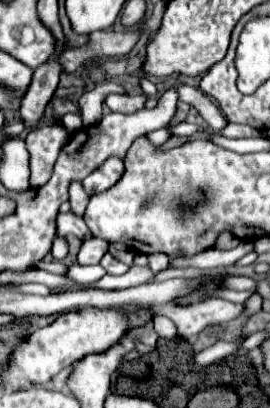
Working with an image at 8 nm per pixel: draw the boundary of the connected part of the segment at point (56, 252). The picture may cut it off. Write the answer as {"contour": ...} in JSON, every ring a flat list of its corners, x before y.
{"contour":[[56,236,54,246,52,246,52,256,58,258,58,260,62,260,66,254,68,254,68,242,66,242,66,238,64,236]]}

